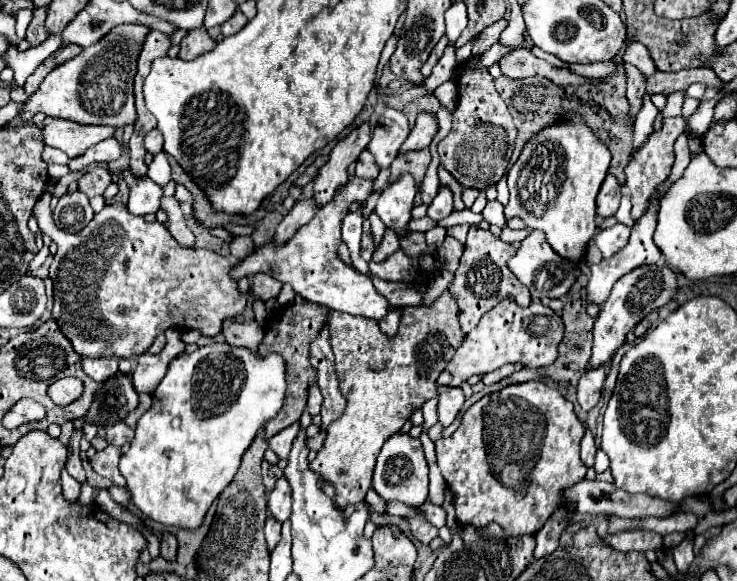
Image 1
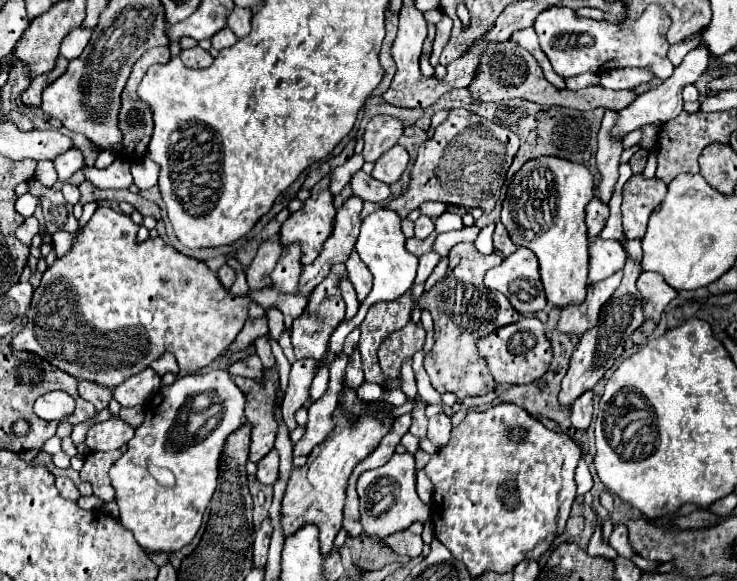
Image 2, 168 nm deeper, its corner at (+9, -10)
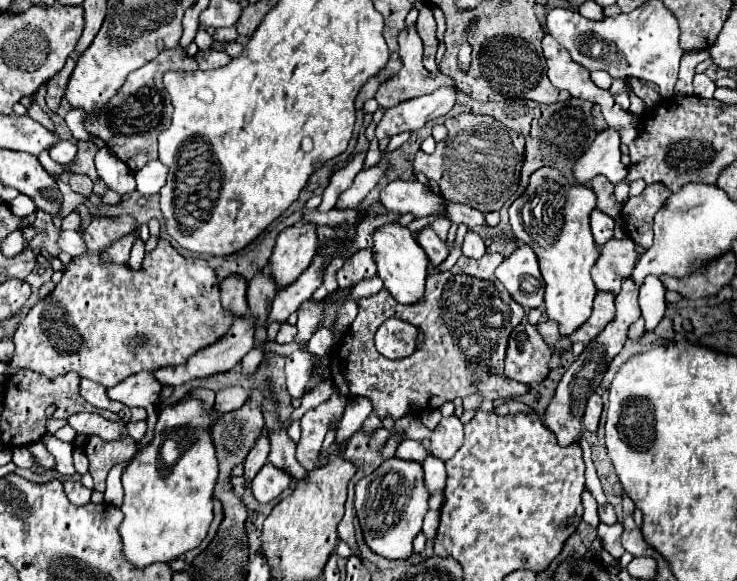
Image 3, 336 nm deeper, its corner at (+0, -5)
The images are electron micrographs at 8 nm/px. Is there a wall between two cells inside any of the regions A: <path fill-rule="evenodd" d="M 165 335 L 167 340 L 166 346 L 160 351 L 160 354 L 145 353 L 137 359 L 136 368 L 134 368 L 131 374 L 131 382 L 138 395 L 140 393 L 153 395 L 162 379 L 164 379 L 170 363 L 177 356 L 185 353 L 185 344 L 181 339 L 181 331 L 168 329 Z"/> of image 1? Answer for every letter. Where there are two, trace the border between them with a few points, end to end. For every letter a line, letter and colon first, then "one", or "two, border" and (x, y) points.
A: one

